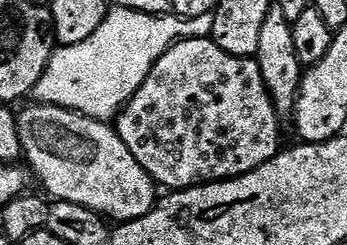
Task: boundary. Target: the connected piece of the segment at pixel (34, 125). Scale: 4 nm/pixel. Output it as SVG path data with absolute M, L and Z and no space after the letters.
M32 103L29 109L19 110L16 118L18 135L24 148L23 160L28 160L27 168L44 184L43 192L49 198L66 203L78 203L90 211L99 213L105 219L116 223L133 221L146 215L156 206L158 186L152 176L130 155L126 143L116 134L111 124L95 121L81 113L64 109L60 105L41 105Z

